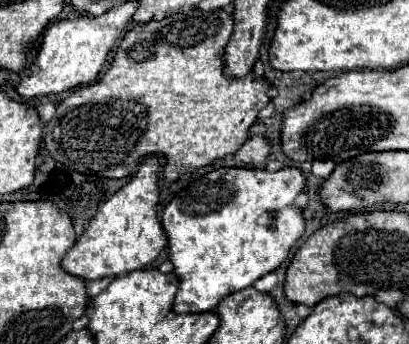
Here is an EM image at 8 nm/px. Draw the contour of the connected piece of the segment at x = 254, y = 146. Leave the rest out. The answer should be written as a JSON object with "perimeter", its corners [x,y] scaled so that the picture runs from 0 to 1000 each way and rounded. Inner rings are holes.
{"perimeter":[[[621,392],[572,445],[572,462],[587,480],[636,480],[650,468],[655,445],[660,445],[660,416],[641,392]]]}

